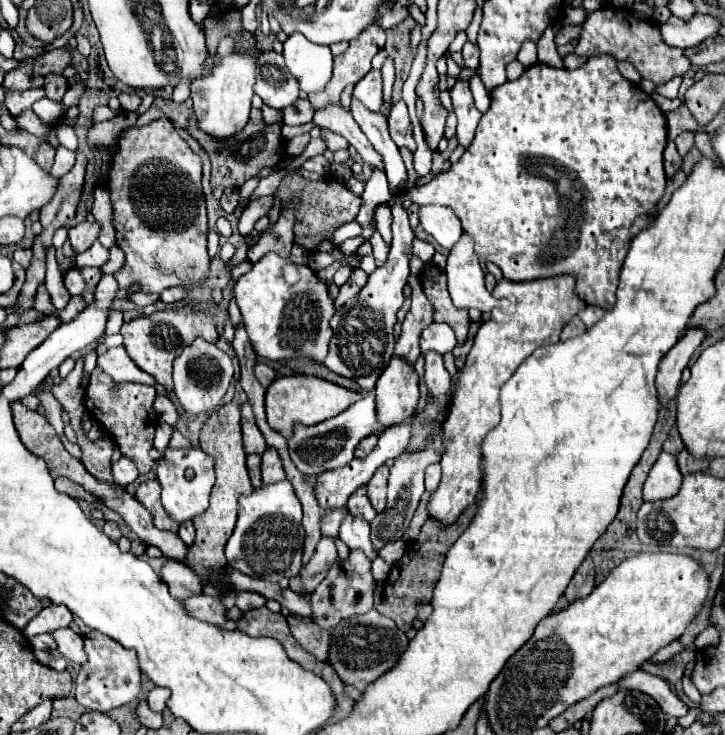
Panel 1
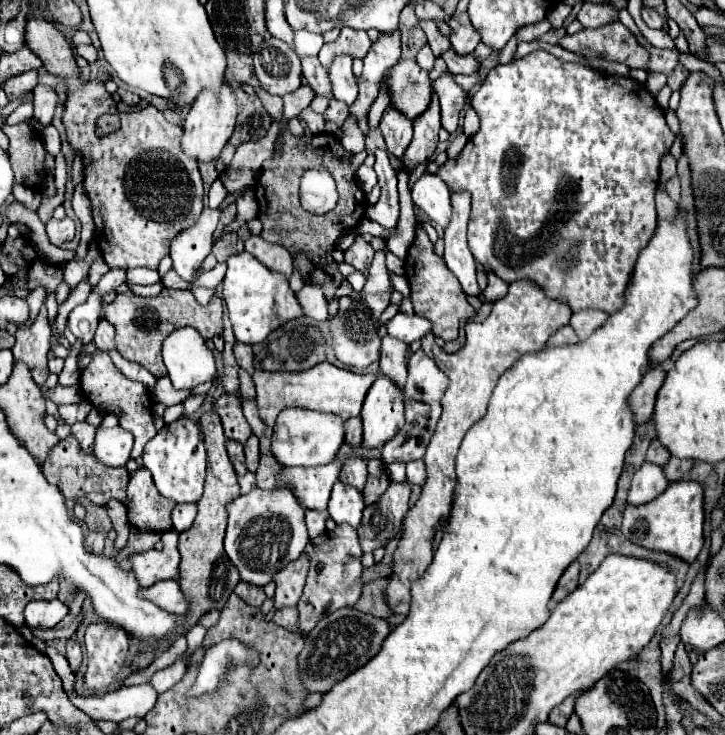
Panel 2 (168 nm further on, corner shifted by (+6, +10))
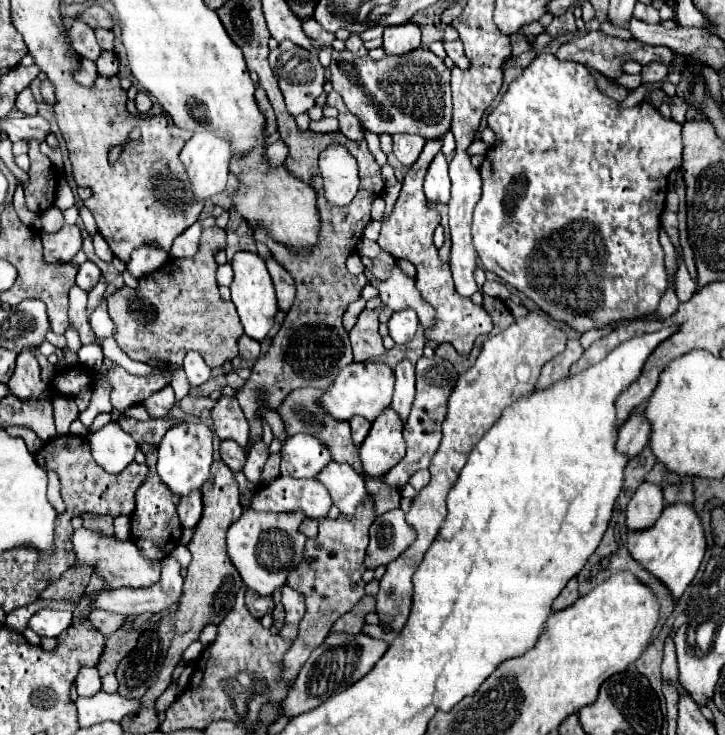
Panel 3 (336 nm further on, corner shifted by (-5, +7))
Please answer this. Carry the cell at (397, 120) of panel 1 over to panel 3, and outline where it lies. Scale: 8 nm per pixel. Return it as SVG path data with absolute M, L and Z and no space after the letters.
M393 134L393 154L405 166L411 166L425 146L425 138L417 134Z

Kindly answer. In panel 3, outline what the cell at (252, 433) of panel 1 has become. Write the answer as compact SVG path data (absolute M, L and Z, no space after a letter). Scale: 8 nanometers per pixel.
M221 396L211 414L215 422L215 432L221 440L235 440L243 448L249 446L249 422L235 396Z

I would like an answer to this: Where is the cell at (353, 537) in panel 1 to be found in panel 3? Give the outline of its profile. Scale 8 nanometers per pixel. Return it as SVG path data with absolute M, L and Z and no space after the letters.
M331 462L329 468L317 476L317 480L327 486L333 504L341 510L343 516L355 516L355 510L369 498L363 476L359 476L349 464Z

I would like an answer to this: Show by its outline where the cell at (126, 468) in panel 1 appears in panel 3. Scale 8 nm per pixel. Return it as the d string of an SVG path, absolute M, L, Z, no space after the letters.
M109 422L99 432L93 432L87 440L95 462L109 474L123 472L137 452L137 442L115 422Z

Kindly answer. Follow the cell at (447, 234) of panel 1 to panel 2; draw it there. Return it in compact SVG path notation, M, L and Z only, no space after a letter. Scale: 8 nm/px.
M424 171L420 179L412 185L412 199L418 209L422 209L434 223L446 227L452 215L450 189L440 181L436 173Z

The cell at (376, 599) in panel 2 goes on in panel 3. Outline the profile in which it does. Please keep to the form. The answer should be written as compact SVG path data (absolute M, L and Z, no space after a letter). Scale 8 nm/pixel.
M363 596L363 600L359 600L359 604L347 612L343 618L339 618L333 624L333 632L361 632L365 626L365 616L369 612L375 612L375 596Z

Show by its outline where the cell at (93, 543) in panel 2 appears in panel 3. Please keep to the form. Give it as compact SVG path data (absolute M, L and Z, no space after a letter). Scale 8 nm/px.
M79 566L79 568L69 568L67 572L63 572L63 576L53 582L41 598L49 598L49 600L75 600L85 592L85 586L91 578L93 570L89 566Z

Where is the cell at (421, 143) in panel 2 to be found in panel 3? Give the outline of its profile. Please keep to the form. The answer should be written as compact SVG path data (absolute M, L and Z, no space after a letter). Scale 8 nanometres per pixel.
M439 138L427 140L419 160L405 174L403 188L401 188L401 194L397 198L395 210L383 222L381 236L379 236L377 242L393 258L405 258L405 260L415 264L415 268L417 268L417 288L419 288L421 296L437 310L437 324L435 324L435 328L431 328L431 332L425 332L427 340L435 340L439 344L449 342L449 344L455 346L457 352L467 356L469 350L473 348L475 338L479 334L489 334L493 324L491 324L491 316L481 306L475 306L471 302L471 298L459 296L459 292L455 290L453 278L451 278L451 270L449 270L447 264L443 264L439 260L437 248L433 244L433 232L439 226L441 218L439 218L439 212L427 204L427 198L423 194L423 178L425 178L425 172L427 172L431 160L435 158L435 154L439 150L441 150Z

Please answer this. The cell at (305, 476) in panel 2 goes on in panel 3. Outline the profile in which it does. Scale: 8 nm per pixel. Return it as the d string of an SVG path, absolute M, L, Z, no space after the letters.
M279 476L269 486L257 488L251 506L261 512L303 510L309 518L325 518L333 502L317 478Z

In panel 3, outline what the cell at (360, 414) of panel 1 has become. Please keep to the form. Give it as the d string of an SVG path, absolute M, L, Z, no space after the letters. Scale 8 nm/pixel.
M309 434L287 436L281 448L281 476L315 478L331 460L331 450L323 440Z

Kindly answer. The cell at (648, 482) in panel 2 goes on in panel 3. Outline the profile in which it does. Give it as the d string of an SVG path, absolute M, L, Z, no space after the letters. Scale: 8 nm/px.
M643 482L631 502L627 504L627 526L629 528L649 528L661 516L663 490L653 482Z

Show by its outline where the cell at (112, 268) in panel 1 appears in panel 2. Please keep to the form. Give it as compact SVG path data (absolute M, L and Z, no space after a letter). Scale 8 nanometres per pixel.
M92 245L92 247L88 249L88 255L86 255L82 261L68 261L66 267L64 267L64 283L66 283L70 289L74 289L74 287L86 277L88 269L90 269L90 263L92 263L96 257L100 257L100 251L98 251L96 245Z

